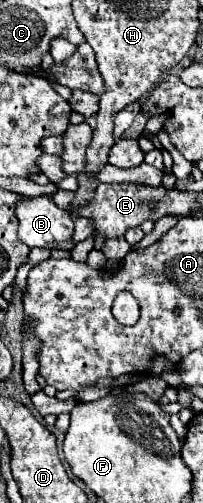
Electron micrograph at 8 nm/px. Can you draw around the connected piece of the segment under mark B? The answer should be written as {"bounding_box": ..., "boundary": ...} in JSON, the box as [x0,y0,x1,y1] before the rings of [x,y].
{"bounding_box":[16,194,74,250],"boundary":[[[50,194],[20,198],[20,204],[16,204],[16,218],[20,242],[26,246],[40,246],[48,250],[74,248],[74,220],[68,210],[54,204]]]}

